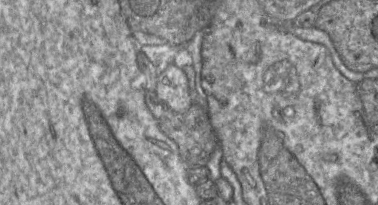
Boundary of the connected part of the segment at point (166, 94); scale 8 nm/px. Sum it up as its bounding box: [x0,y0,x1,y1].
[155,63,192,113]

